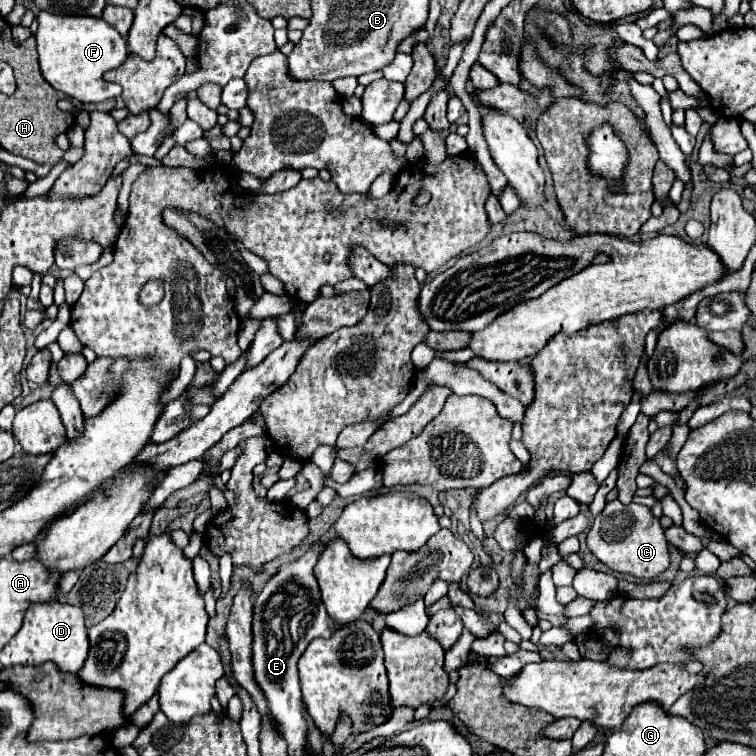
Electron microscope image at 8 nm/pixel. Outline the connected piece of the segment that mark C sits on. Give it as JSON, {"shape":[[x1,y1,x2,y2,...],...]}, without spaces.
{"shape":[[619,500,607,502,605,510,595,516,587,534,587,548,611,570,631,574,635,578,653,580,669,566,669,544,663,536,659,520,651,516,651,510,641,504,621,504]]}

